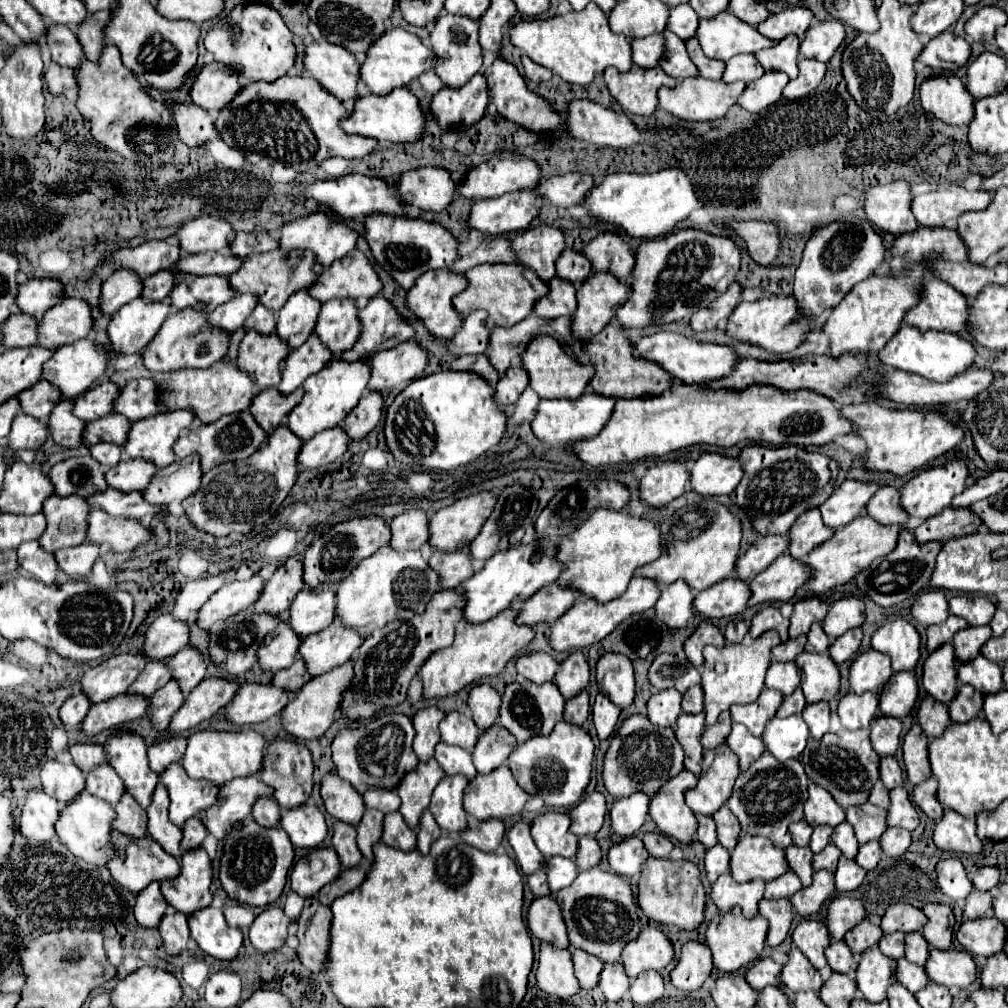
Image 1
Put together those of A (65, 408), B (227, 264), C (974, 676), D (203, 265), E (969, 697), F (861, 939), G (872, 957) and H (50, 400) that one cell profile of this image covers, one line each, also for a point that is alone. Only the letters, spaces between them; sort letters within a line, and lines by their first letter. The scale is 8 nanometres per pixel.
A
B D
C
E
F
G
H

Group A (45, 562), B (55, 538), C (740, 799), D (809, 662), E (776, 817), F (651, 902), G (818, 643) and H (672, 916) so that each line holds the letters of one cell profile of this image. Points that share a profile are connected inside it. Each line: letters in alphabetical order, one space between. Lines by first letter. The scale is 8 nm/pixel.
A
B
C E
D
F H
G

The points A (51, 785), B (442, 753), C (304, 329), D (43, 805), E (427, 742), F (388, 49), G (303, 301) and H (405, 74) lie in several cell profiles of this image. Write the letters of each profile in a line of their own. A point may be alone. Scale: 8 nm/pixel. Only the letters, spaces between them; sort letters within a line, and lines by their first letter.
A
B
C G
D
E
F H

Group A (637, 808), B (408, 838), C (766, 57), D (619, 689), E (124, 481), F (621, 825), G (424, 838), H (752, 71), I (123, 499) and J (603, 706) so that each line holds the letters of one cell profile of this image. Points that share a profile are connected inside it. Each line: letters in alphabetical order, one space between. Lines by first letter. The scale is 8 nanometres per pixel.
A F
B
C
D
E
G
H
I
J

